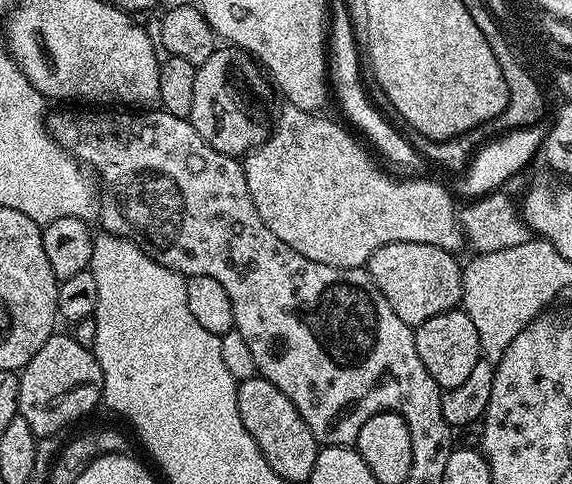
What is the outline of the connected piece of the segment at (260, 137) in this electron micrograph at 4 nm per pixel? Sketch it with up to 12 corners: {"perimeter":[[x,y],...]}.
{"perimeter":[[236,48],[197,67],[189,121],[224,154],[269,139],[271,86]]}

